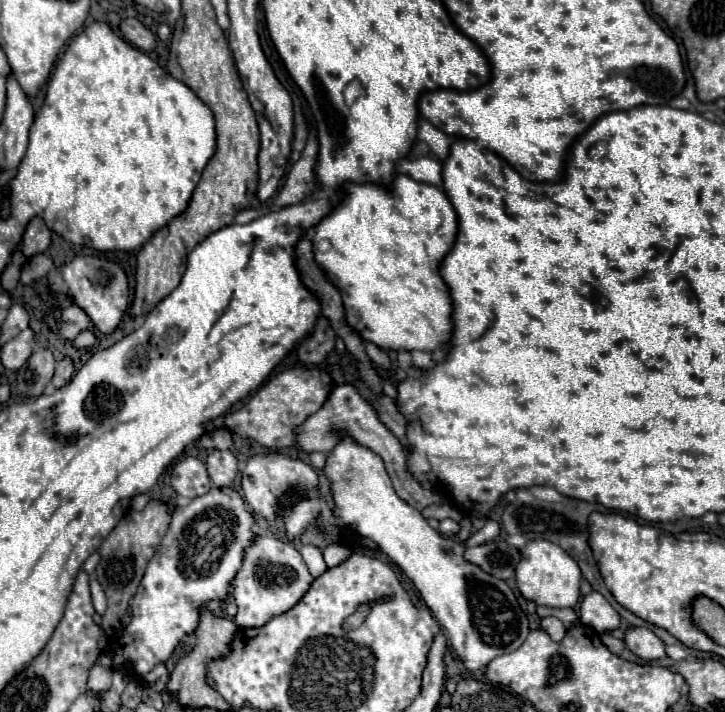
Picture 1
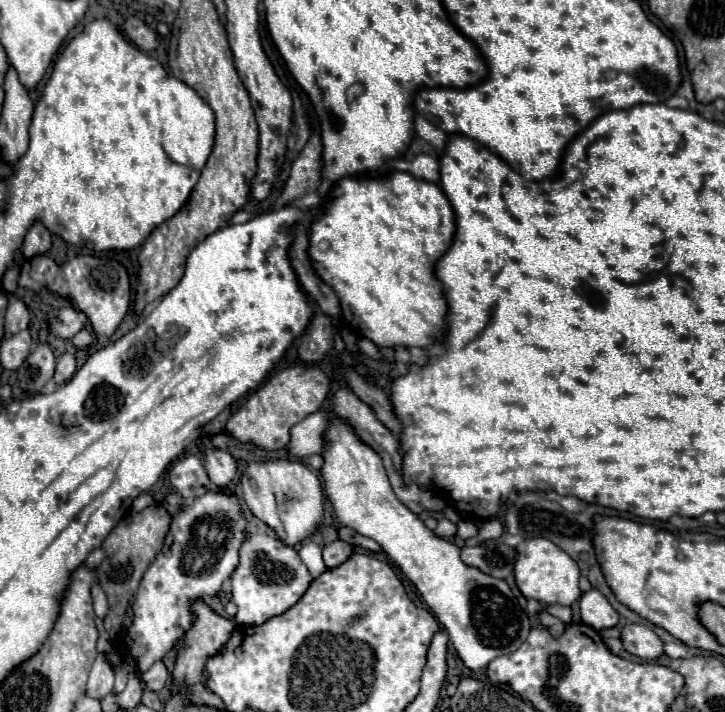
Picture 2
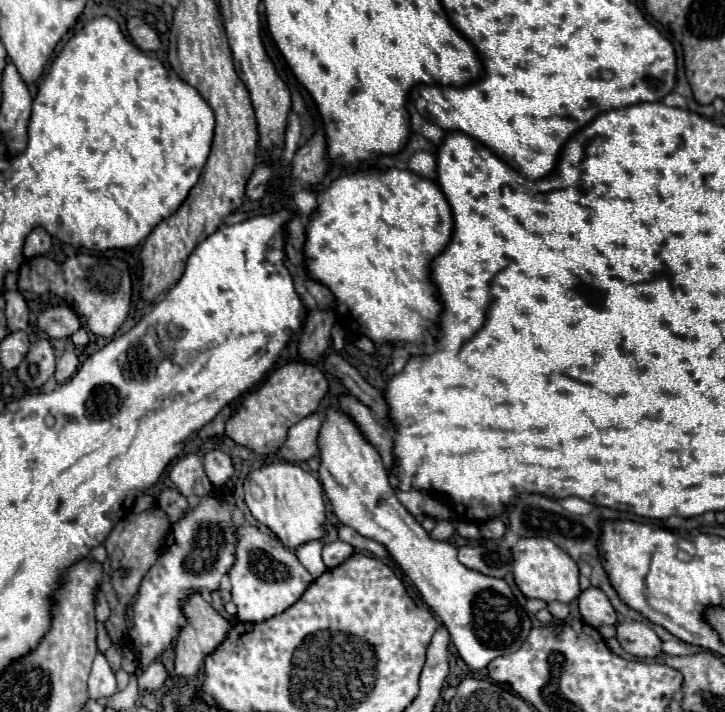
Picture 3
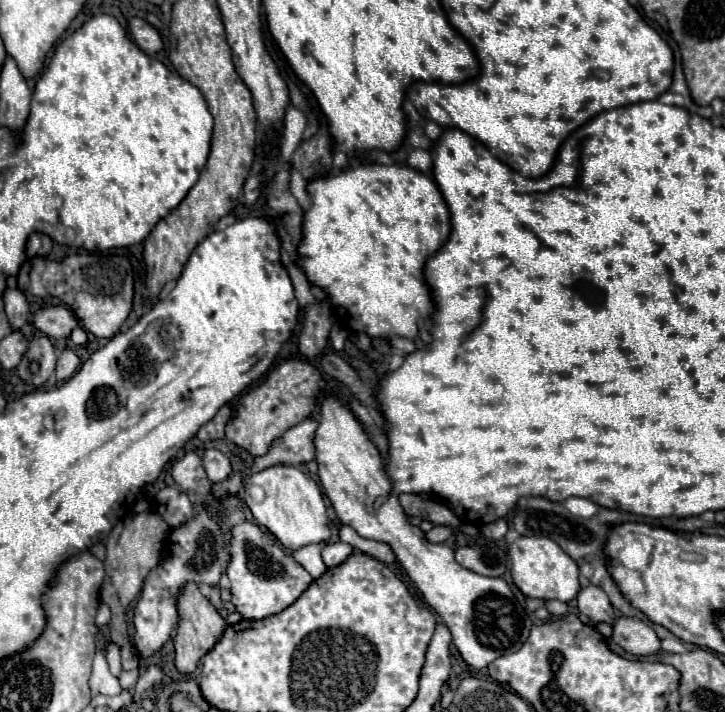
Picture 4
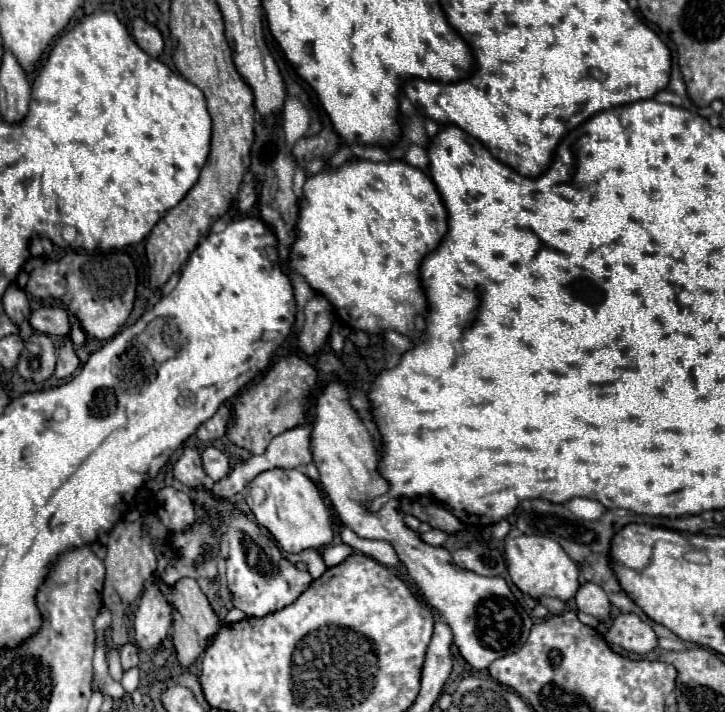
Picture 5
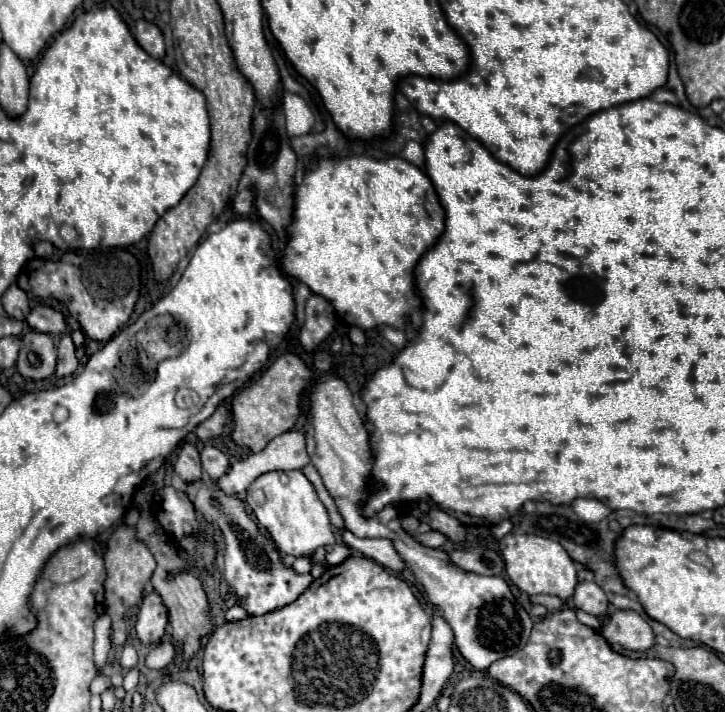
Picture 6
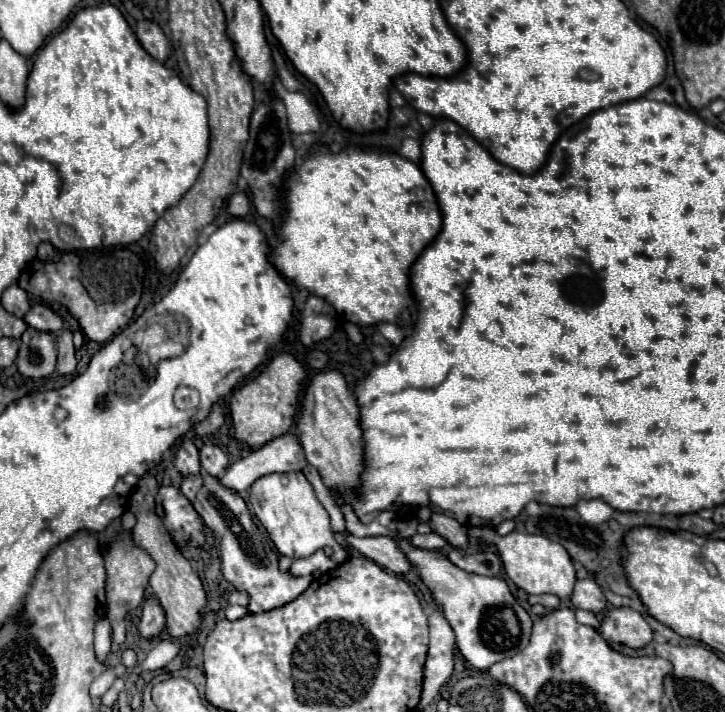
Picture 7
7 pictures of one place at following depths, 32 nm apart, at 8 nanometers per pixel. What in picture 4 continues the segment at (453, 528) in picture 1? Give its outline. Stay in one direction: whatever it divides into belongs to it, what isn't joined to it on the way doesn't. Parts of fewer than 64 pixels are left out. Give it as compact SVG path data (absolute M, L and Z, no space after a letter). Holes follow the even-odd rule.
M438 524L438 526L434 526L434 528L426 534L426 538L428 538L430 542L446 542L452 534L454 534L452 528L448 528L448 526L444 526L444 524Z

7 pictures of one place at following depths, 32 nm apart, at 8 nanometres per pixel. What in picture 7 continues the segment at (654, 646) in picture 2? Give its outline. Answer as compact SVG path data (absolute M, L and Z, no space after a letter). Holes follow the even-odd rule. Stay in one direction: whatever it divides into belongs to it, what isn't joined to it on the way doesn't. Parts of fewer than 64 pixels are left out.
M614 608L604 614L600 634L608 644L624 644L640 650L654 638L648 622L632 608Z

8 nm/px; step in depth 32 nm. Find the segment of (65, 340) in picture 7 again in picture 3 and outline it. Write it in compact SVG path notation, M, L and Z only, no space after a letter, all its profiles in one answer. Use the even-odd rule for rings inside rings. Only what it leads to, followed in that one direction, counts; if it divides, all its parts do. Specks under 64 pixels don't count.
M64 352L56 364L56 374L54 374L56 382L62 384L62 382L70 380L72 374L76 372L76 368L78 368L78 356L72 352Z

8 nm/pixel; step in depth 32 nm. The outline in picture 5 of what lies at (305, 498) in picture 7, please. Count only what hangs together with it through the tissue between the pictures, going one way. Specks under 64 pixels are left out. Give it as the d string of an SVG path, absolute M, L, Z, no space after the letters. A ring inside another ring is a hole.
M272 468L258 474L246 486L246 504L256 522L270 530L284 552L320 548L332 542L332 524L322 494L316 482L298 468Z

